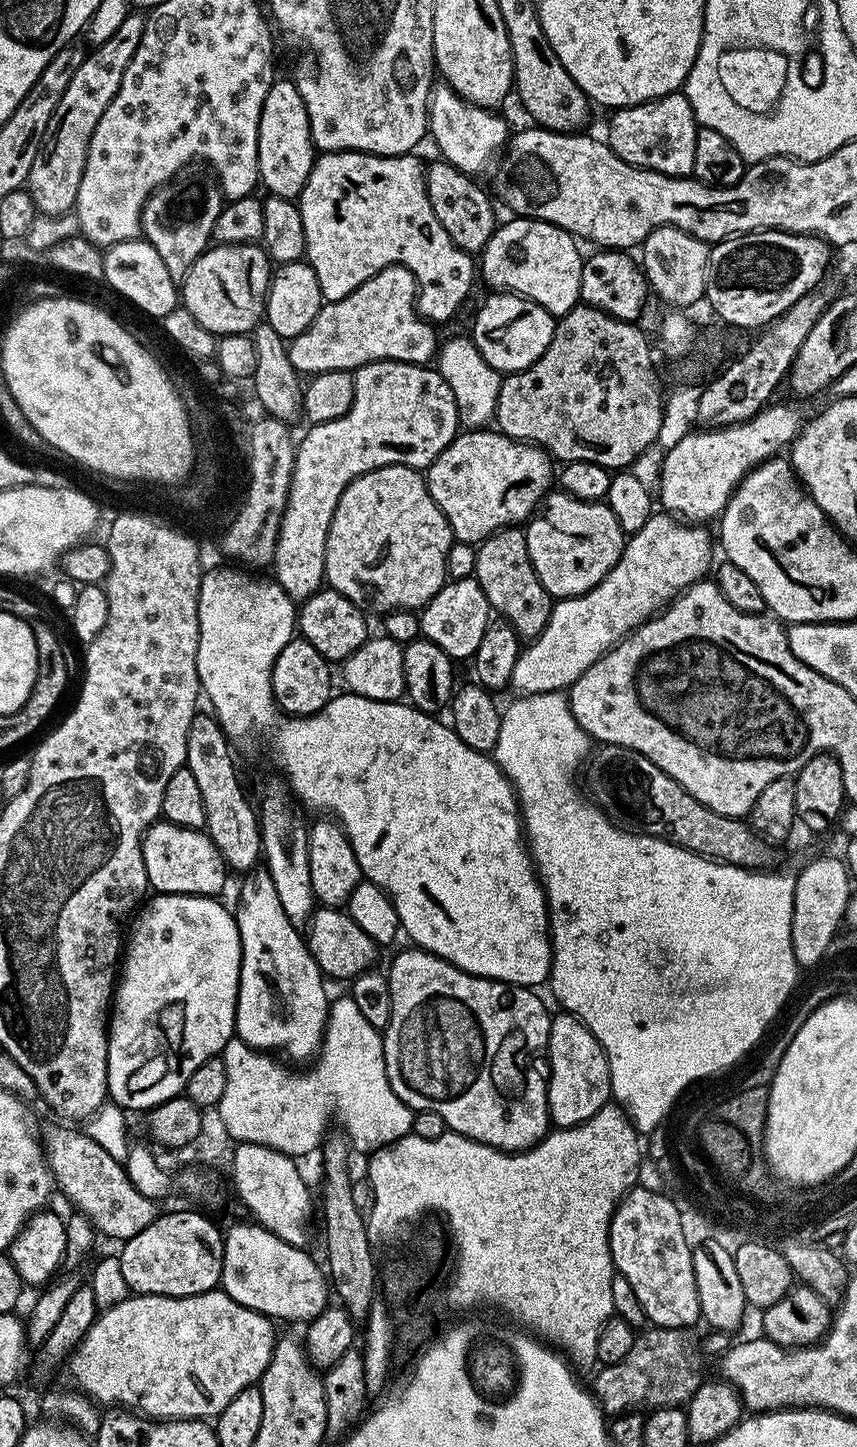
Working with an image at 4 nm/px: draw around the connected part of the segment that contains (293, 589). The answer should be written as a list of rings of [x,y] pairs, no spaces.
[[[372,360],[364,365],[358,380],[358,403],[346,415],[333,420],[330,430],[308,430],[312,432],[299,437],[296,446],[296,461],[292,471],[288,505],[280,523],[276,556],[271,563],[271,567],[276,568],[275,583],[296,602],[307,600],[315,592],[320,591],[325,583],[326,538],[330,522],[334,518],[334,510],[338,506],[338,498],[342,498],[342,490],[346,490],[346,486],[350,486],[354,478],[391,464],[426,470],[435,462],[436,456],[442,454],[446,446],[450,446],[461,427],[454,394],[435,367],[407,364],[401,360]]]

